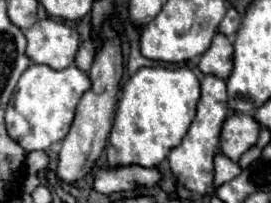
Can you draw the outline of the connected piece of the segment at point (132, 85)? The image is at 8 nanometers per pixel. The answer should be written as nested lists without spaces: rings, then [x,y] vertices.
[[[187,65],[169,69],[169,67],[143,67],[139,69],[125,85],[121,91],[121,99],[115,111],[115,121],[109,137],[109,147],[107,147],[107,165],[109,167],[119,167],[127,163],[135,163],[141,167],[157,167],[171,149],[175,149],[183,135],[187,133],[187,127],[191,125],[191,119],[195,117],[195,107],[199,101],[199,79],[195,77],[193,69]]]

